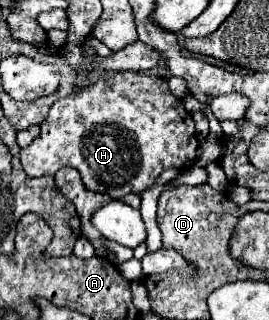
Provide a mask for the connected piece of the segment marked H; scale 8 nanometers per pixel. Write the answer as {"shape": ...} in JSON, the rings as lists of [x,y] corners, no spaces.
{"shape":[[[116,74],[116,78],[104,78],[104,82],[96,82],[88,90],[72,92],[56,100],[48,118],[40,124],[40,136],[28,148],[20,150],[20,160],[28,176],[56,174],[62,166],[70,166],[80,172],[86,188],[108,194],[110,198],[122,198],[130,192],[138,194],[150,188],[162,170],[188,170],[196,160],[198,146],[192,114],[168,90],[166,78],[152,74]]]}

